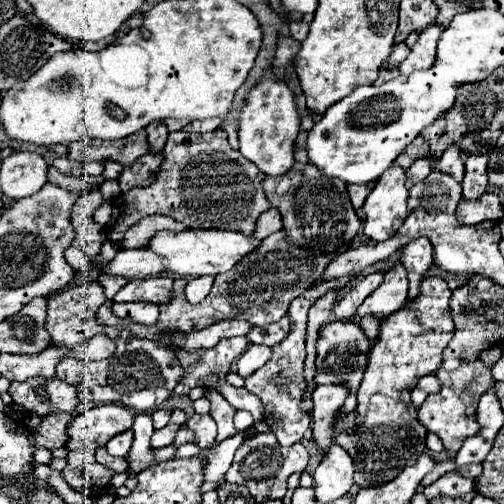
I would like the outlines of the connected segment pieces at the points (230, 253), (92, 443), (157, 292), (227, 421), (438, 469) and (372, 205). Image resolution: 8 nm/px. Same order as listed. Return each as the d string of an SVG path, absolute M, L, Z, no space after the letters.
M184 230L184 232L158 232L154 240L150 240L150 250L164 256L168 264L168 272L178 278L198 278L204 274L220 274L234 268L244 256L254 252L262 240L254 236L244 236L240 232L230 230Z
M102 404L102 406L94 406L78 416L74 416L74 420L70 422L70 442L66 444L70 454L68 454L68 466L62 470L62 476L66 478L66 482L78 490L84 492L88 488L98 486L100 492L106 490L104 486L110 482L114 472L106 466L98 464L94 458L94 452L98 446L104 446L110 438L114 438L116 434L122 434L126 430L132 428L134 422L134 412L130 412L130 408L122 408L120 404Z
M154 276L154 278L136 278L130 280L114 298L114 302L152 302L166 304L172 298L172 278Z
M206 390L206 398L210 400L212 408L210 408L210 416L216 420L218 424L218 436L216 436L216 444L238 434L236 426L234 426L234 408L226 402L226 398L220 392L214 390Z
M455 461L440 462L436 467L429 472L422 480L422 484L428 486L432 482L436 481L439 477L443 476L447 472L454 471L457 469Z
M392 164L378 180L376 188L364 202L366 222L364 234L370 240L384 242L398 232L408 216L408 188L406 173Z

